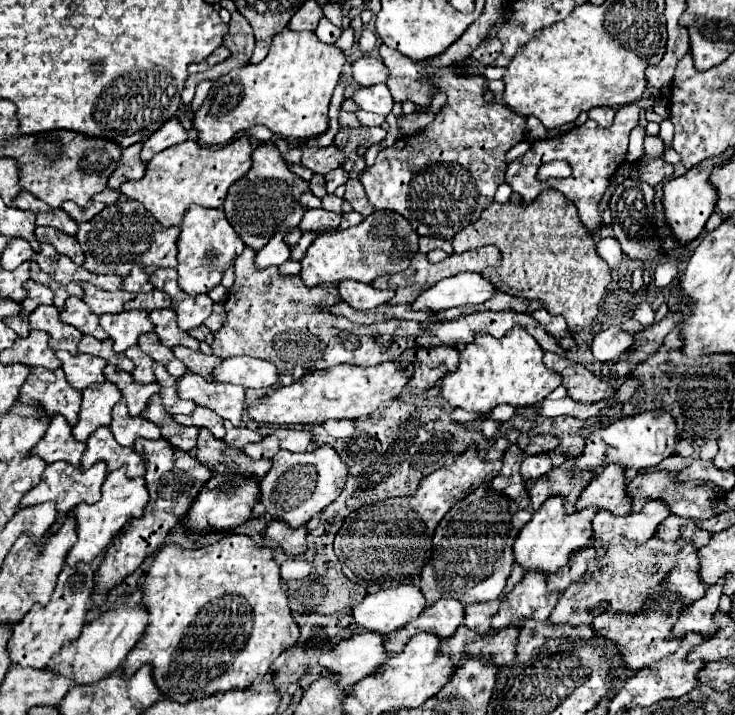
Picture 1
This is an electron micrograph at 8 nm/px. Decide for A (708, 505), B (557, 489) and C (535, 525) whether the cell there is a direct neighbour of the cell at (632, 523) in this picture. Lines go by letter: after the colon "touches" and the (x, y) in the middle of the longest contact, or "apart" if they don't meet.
A: touches (653, 500)
B: apart
C: touches (591, 523)

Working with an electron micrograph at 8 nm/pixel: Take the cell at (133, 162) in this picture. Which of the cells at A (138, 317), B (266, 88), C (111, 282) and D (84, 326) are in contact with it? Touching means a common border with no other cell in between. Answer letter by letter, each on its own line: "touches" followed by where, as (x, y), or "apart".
A: apart
B: apart
C: apart
D: apart

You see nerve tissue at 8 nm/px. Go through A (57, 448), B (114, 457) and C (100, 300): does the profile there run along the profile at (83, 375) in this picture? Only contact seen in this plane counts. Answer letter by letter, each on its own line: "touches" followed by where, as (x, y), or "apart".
A: apart
B: apart
C: apart

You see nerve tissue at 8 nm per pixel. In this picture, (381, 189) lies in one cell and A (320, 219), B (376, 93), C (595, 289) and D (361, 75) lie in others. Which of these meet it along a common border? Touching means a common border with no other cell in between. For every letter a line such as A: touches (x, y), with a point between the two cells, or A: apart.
A: apart
B: touches (390, 92)
C: touches (473, 222)
D: touches (385, 67)

